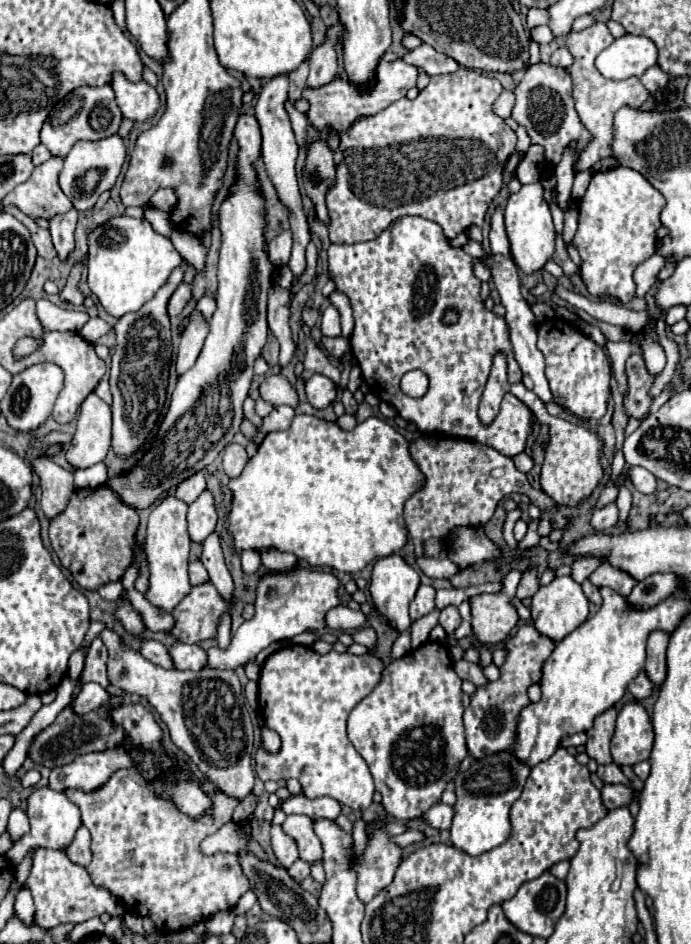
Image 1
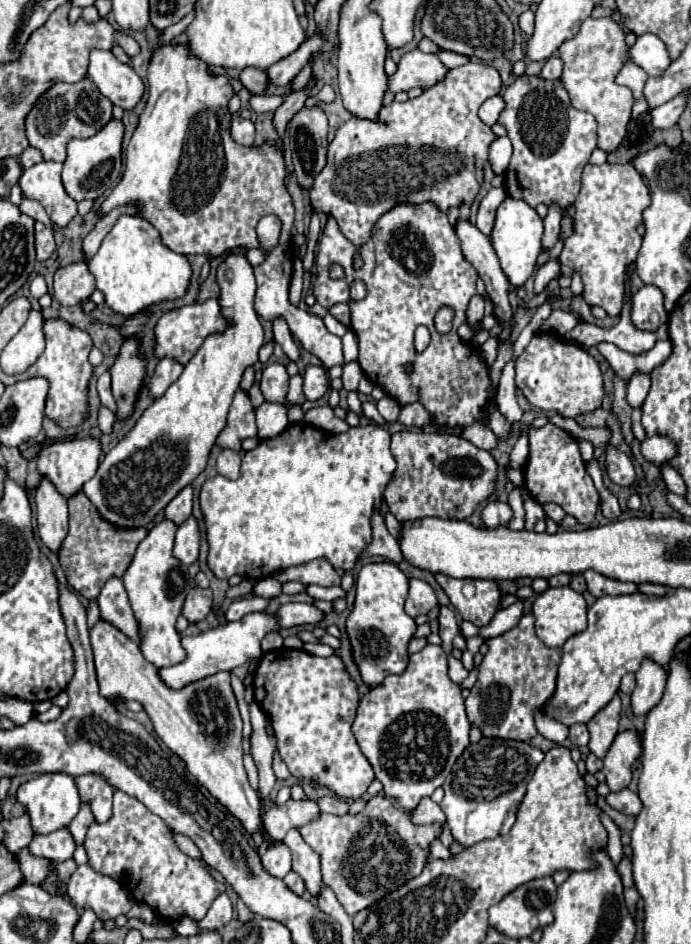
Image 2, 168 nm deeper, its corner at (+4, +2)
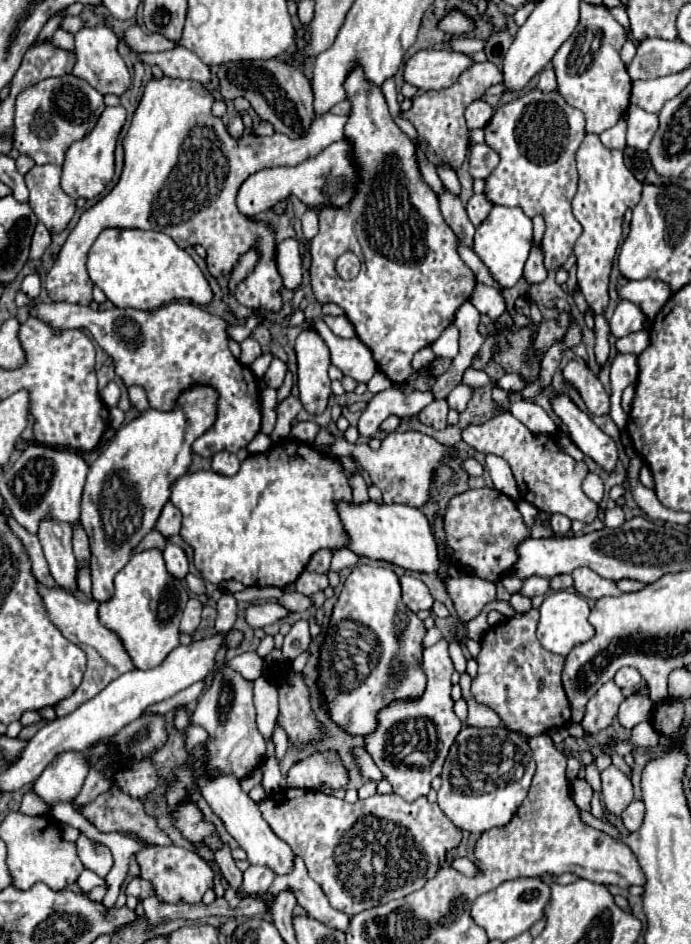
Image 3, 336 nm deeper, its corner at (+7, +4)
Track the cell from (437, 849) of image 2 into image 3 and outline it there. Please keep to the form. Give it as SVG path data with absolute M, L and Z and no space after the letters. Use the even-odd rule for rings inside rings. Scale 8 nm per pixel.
M453 858L453 860L447 860L445 864L449 864L449 866L453 866L455 870L459 870L461 874L465 874L465 876L473 876L477 870L475 870L475 866L473 866L473 862L469 860L469 858Z

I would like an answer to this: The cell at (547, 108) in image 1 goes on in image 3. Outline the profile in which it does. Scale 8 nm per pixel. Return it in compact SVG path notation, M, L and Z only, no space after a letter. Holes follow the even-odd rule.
M533 88L519 98L499 106L491 118L491 122L485 126L485 144L495 148L501 156L499 166L491 172L491 176L485 180L485 196L493 204L501 206L519 206L523 212L533 218L535 214L541 214L545 218L545 236L541 240L545 250L545 268L547 270L559 270L565 260L571 256L573 246L581 234L581 224L571 214L571 200L577 192L577 170L575 170L575 154L585 138L585 116L581 110L569 106L565 98L559 92L541 92L539 88Z

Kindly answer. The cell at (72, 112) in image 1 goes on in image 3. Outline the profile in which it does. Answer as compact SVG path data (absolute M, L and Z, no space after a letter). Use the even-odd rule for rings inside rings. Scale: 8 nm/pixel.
M73 74L41 80L17 96L13 146L21 154L31 156L35 164L63 164L69 144L85 138L97 124L103 110L103 94Z

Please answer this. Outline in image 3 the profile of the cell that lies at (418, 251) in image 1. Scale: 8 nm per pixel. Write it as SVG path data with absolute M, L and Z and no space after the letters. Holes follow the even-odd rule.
M355 66L355 68L349 72L347 80L343 82L343 88L345 88L345 92L347 92L347 100L351 102L349 120L347 120L347 124L345 124L345 138L349 138L351 144L353 144L353 156L355 156L355 160L357 160L357 164L359 164L363 182L361 182L361 186L359 186L357 196L353 198L353 204L349 206L349 210L339 210L339 208L321 208L321 210L319 210L319 232L317 232L317 236L311 240L311 248L309 248L309 252L311 252L311 286L313 286L313 294L315 294L317 302L320 304L333 302L333 304L337 304L337 306L341 306L341 308L345 310L345 316L347 316L347 318L351 320L351 324L355 326L357 338L371 350L373 360L377 362L377 368L379 368L393 384L405 384L405 382L411 378L411 374L415 374L415 368L411 366L413 354L415 354L417 350L421 350L423 346L431 346L431 344L441 336L441 332L443 332L449 324L453 324L457 308L459 308L465 300L471 298L477 280L475 280L475 274L469 270L469 266L461 260L461 256L459 256L459 252L457 252L457 236L455 236L453 230L445 224L445 220L443 220L443 216L441 216L439 198L437 198L437 194L435 194L435 192L423 182L423 178L421 178L421 172L419 172L419 166L417 166L417 158L415 158L415 144L413 144L413 142L399 130L399 126L393 122L393 118L391 118L391 114L389 114L389 110L387 110L387 102L385 102L385 96L383 96L383 92L381 92L381 88L379 88L377 84L369 82L369 80L363 76L361 66ZM345 222L353 222L353 232L355 232L355 236L357 236L357 240L359 240L359 244L361 244L361 250L363 250L363 266L361 266L359 276L353 278L353 280L343 280L343 278L337 274L337 270L335 270L335 262L337 262L337 258L339 258L339 252L345 252L347 246L349 246L349 244L347 244L347 236L345 236L345 228L347 228Z

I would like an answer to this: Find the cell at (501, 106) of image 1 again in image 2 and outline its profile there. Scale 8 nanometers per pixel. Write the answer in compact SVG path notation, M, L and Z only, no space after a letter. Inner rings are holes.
M492 96L492 98L488 98L488 100L480 106L478 116L480 116L480 120L482 120L486 126L492 126L492 124L496 124L502 108L504 108L502 96Z

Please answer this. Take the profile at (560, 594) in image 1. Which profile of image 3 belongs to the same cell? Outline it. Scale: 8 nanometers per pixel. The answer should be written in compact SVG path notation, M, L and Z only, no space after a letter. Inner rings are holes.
M557 590L557 592L551 592L541 608L541 618L539 618L539 626L537 626L537 638L541 642L543 648L555 652L555 654L561 654L561 656L567 656L569 650L575 646L575 644L581 644L581 642L587 642L589 638L593 638L595 630L593 626L589 624L587 616L589 616L589 604L587 600L577 594L577 592L567 592L567 590Z

